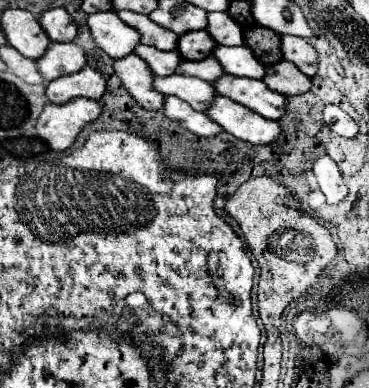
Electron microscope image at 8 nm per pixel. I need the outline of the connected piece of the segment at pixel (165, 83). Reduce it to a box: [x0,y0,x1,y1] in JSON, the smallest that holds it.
[154,75,218,111]

